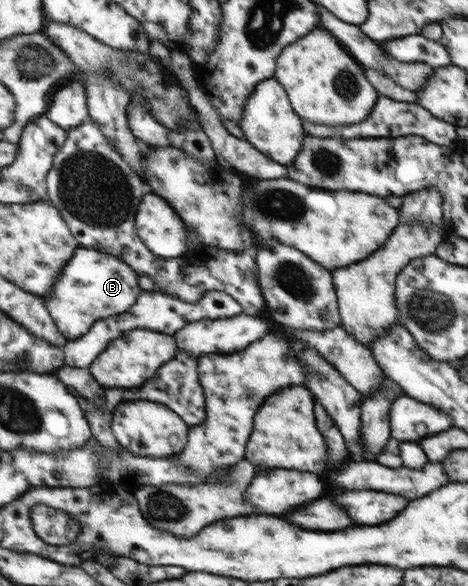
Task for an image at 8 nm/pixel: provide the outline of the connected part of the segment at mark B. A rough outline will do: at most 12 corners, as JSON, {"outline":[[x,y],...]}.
{"outline":[[80,247],[50,295],[69,340],[133,309],[140,275]]}

